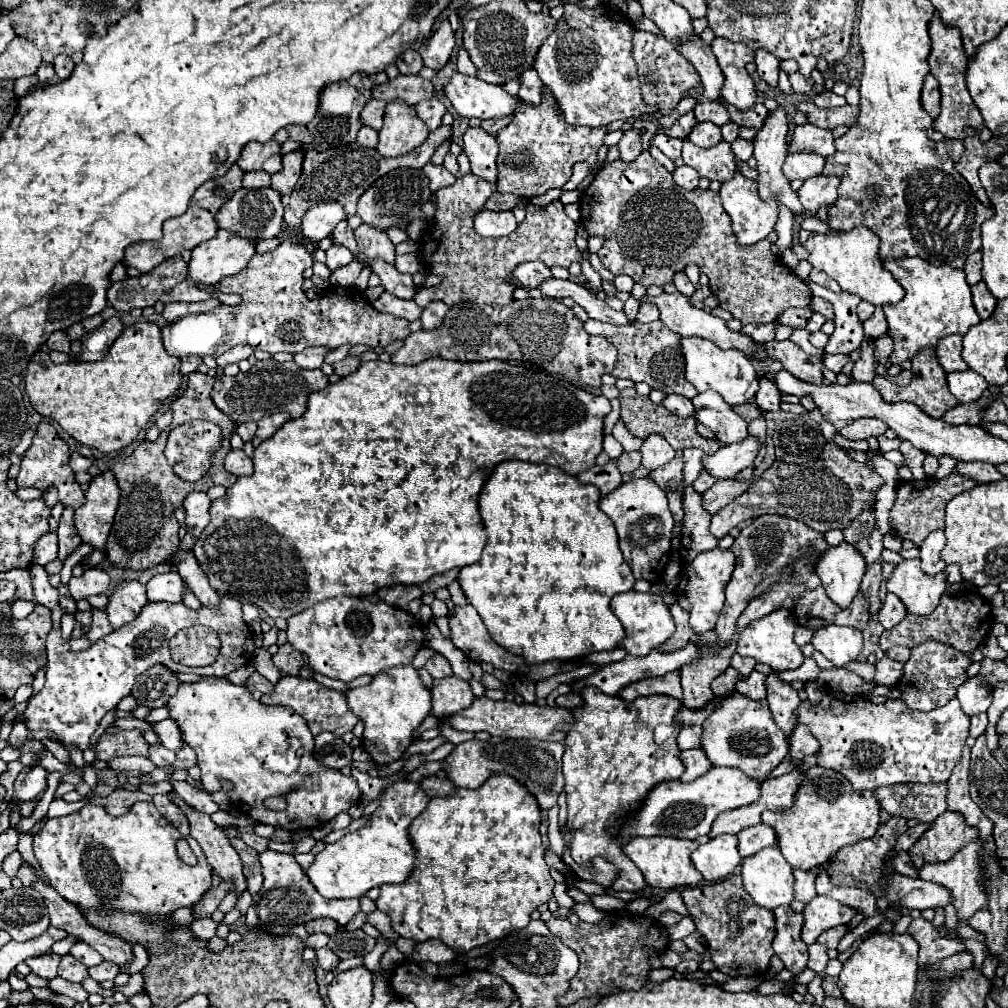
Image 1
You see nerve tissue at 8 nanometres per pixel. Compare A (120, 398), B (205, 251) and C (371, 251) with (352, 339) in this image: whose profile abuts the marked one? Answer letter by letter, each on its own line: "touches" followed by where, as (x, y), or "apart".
A: touches (165, 348)
B: touches (237, 272)
C: apart

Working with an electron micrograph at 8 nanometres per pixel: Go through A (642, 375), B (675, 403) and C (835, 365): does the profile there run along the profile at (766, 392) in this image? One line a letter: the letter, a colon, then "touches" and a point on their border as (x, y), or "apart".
A: apart
B: apart
C: apart

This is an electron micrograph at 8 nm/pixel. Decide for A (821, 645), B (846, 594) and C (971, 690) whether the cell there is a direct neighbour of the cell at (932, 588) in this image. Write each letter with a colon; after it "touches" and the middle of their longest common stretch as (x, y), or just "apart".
A: apart
B: apart
C: apart

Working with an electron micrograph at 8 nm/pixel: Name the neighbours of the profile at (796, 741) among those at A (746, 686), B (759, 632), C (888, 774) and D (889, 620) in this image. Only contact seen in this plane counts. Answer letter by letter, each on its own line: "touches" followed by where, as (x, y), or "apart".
A: apart
B: apart
C: touches (811, 733)
D: apart

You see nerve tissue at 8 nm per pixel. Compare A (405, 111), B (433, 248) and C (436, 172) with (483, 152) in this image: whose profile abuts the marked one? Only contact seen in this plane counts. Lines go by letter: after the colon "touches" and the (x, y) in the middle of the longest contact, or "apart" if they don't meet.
A: apart
B: touches (483, 178)
C: apart

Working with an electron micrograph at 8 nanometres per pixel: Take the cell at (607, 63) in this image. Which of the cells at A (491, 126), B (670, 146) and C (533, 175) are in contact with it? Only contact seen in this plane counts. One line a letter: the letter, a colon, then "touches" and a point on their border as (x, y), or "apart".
A: apart
B: apart
C: touches (573, 123)

